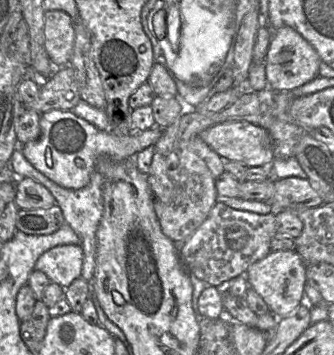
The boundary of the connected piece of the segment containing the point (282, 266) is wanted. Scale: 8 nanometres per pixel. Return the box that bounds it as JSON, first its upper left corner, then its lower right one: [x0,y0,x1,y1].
[245,250,306,316]

